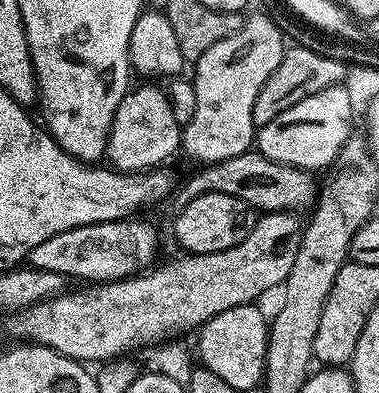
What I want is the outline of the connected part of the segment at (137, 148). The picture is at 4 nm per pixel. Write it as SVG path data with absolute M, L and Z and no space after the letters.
M138 87L126 92L124 101L120 101L120 109L116 109L112 129L108 137L105 158L109 166L116 171L125 171L127 173L137 173L139 171L153 171L161 168L175 154L179 154L182 145L183 124L176 121L172 113L169 94L158 87Z

